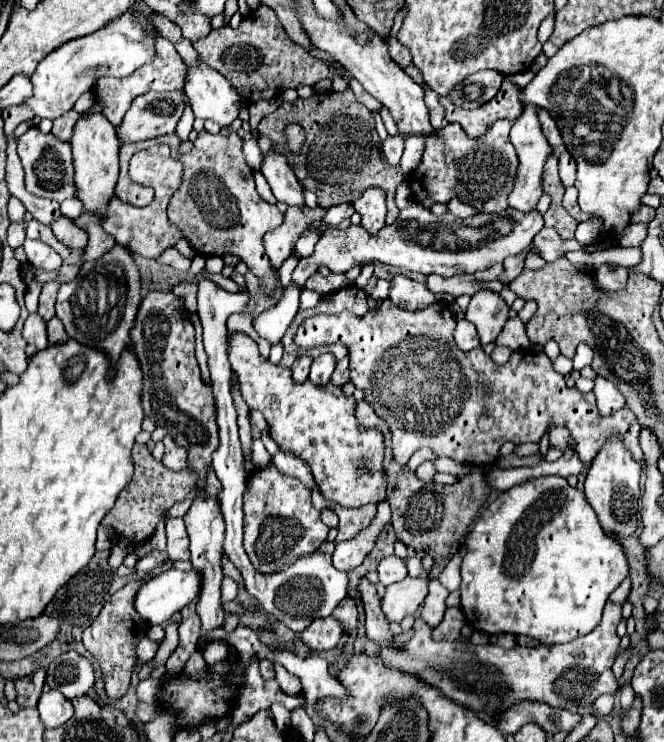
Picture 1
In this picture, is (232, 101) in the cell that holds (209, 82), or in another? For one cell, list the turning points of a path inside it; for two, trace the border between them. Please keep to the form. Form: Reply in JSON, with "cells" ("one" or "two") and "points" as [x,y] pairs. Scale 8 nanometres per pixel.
{"cells":"one","points":[[221,89]]}

